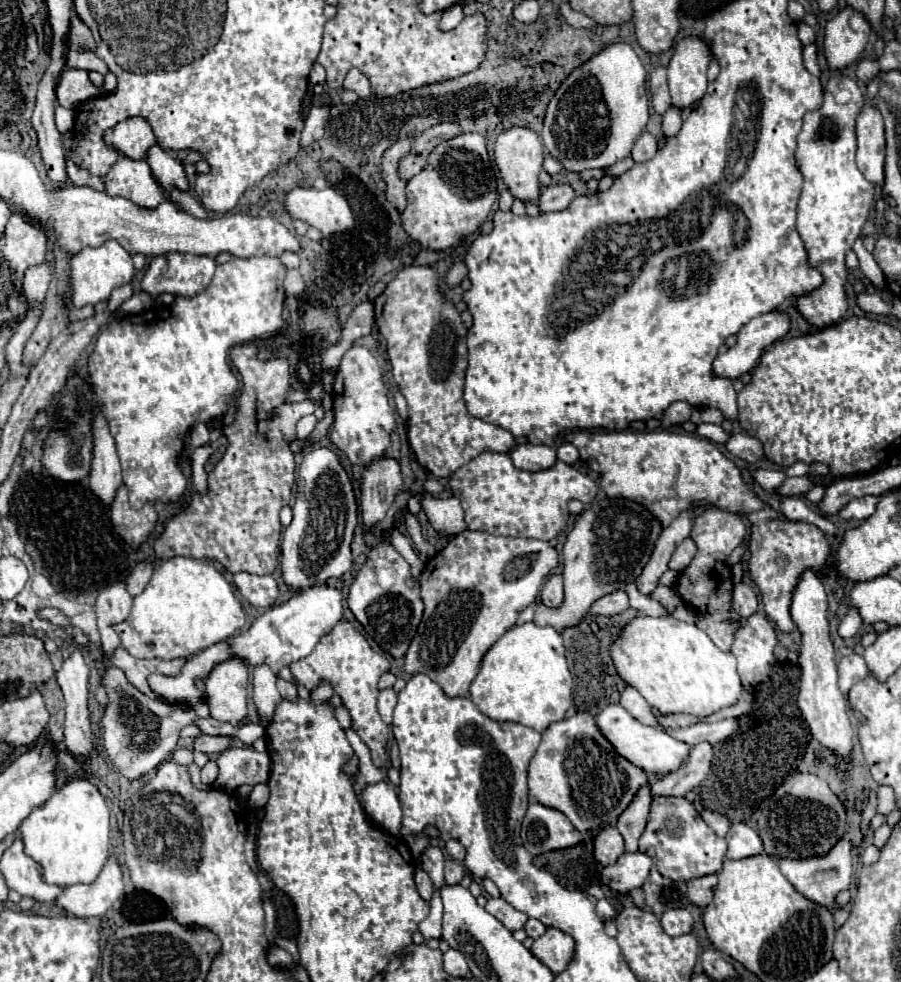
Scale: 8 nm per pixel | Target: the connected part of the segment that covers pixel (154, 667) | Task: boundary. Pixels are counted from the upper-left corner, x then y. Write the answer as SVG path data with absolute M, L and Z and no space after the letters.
M118 648L116 654L108 660L108 662L98 662L100 668L106 668L108 664L112 666L118 666L124 670L126 678L140 690L144 692L146 696L154 698L154 700L160 700L164 704L170 704L166 702L164 698L158 698L158 694L154 694L148 686L148 676L150 674L164 674L164 676L176 676L182 666L186 664L188 660L186 658L176 658L176 660L140 660L140 658L134 658L132 654L128 654L124 648Z

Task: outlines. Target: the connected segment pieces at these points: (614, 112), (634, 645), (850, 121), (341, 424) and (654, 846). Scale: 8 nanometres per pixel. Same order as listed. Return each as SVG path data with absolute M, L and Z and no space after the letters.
M612 44L576 68L560 84L546 110L542 140L566 170L608 168L630 156L648 118L646 70L630 44Z
M638 616L634 618L620 634L616 642L612 642L612 660L618 674L626 680L626 684L634 686L650 706L660 710L662 714L684 712L696 718L706 718L726 706L732 706L742 696L742 682L736 672L736 658L732 652L720 650L704 630L694 624L686 624L676 620L674 616L668 618L650 618Z
M836 74L828 80L826 88L824 88L824 104L814 110L808 112L804 116L804 126L798 134L798 150L796 150L796 160L800 166L800 172L804 176L804 188L798 200L798 222L796 228L806 244L808 256L810 256L810 264L818 266L822 276L824 276L824 284L814 290L812 294L804 294L798 298L798 310L800 314L814 326L822 328L822 326L830 326L838 320L842 320L842 316L848 310L848 302L846 302L846 264L844 264L844 256L846 252L852 248L854 240L860 236L862 226L868 218L868 212L874 204L874 184L868 182L864 178L864 174L858 170L854 154L856 154L856 118L864 108L864 94L862 88L858 86L856 80L852 80L850 76L844 74Z
M352 346L344 354L334 380L334 424L330 432L330 442L338 450L346 452L352 464L366 466L368 462L386 454L394 426L394 410L390 408L376 358L368 352L368 348Z
M652 798L648 824L640 836L640 850L654 854L658 872L670 880L690 880L716 874L726 858L726 840L716 836L700 812L686 798Z

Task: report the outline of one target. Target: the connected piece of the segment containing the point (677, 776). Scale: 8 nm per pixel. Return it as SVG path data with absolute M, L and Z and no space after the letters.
M698 742L690 752L688 764L684 764L678 772L672 772L650 784L652 794L654 796L686 796L686 794L690 794L710 772L712 758L714 758L712 744Z

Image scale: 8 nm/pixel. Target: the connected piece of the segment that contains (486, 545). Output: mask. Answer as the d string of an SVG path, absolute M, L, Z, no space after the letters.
M474 530L456 534L420 574L426 610L404 656L404 670L426 674L450 698L468 696L484 654L514 626L518 614L540 596L540 586L556 564L556 550L542 540L506 538Z

